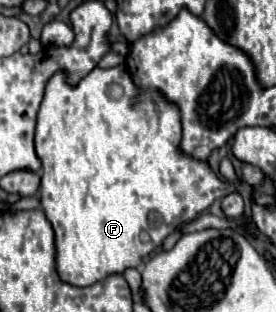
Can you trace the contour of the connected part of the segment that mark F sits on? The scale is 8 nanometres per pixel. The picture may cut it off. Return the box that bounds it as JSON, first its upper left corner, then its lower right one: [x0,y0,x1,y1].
[34,66,226,288]

